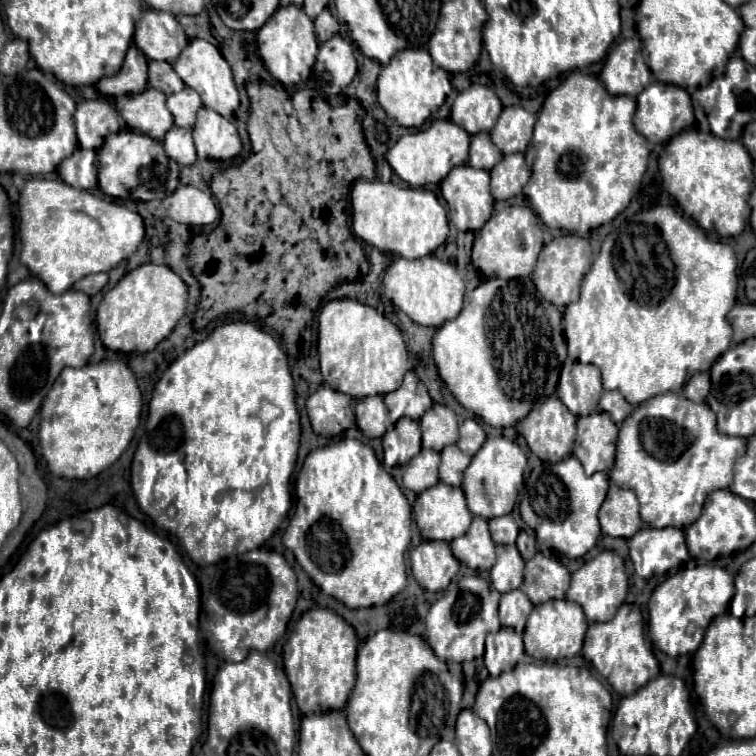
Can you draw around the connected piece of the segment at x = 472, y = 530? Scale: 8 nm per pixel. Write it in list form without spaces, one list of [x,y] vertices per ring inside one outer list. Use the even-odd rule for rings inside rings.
[[[475,516],[473,522],[471,522],[471,526],[469,526],[469,530],[463,536],[459,536],[459,538],[455,538],[451,542],[451,550],[453,550],[455,558],[459,562],[467,564],[469,568],[473,568],[473,570],[489,570],[493,566],[493,562],[495,562],[495,542],[491,540],[487,520]]]

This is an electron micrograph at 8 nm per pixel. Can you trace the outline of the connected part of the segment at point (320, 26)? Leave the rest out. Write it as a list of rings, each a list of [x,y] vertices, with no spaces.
[[[325,8],[317,18],[315,18],[315,32],[319,42],[329,40],[333,34],[339,32],[339,22],[333,18],[333,14]]]

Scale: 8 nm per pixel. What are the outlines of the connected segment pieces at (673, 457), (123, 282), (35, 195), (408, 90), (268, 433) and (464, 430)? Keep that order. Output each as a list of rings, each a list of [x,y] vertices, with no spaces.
[[[661,394],[637,406],[621,424],[617,458],[609,478],[613,484],[625,486],[637,494],[641,504],[641,518],[647,526],[687,528],[701,516],[703,502],[709,492],[729,488],[733,482],[733,464],[741,454],[745,454],[745,442],[745,438],[719,434],[715,414],[707,404],[695,404],[681,394]]]
[[[141,264],[127,272],[111,290],[105,292],[96,312],[96,325],[101,342],[115,352],[149,352],[171,334],[185,314],[187,286],[165,264]]]
[[[30,178],[19,198],[21,210],[21,262],[39,276],[53,294],[63,294],[79,278],[93,272],[109,272],[133,254],[145,236],[137,212],[115,202],[101,200],[87,190],[77,190],[61,180]]]
[[[399,50],[393,60],[381,68],[377,80],[377,98],[393,124],[405,128],[419,128],[453,90],[449,78],[449,72],[433,66],[433,60],[427,50]]]
[[[227,322],[227,324],[217,326],[203,342],[197,342],[193,348],[189,348],[185,354],[181,354],[161,374],[161,378],[153,390],[153,396],[149,402],[149,418],[145,424],[151,446],[147,442],[140,442],[137,447],[131,466],[131,488],[133,488],[133,494],[135,494],[139,508],[147,516],[151,516],[159,528],[165,528],[167,532],[177,536],[181,548],[189,554],[189,558],[197,566],[203,566],[203,562],[213,564],[213,562],[219,562],[231,554],[243,554],[243,552],[261,547],[263,542],[267,542],[275,534],[275,530],[279,528],[279,524],[283,522],[283,518],[287,516],[287,512],[291,508],[290,478],[291,472],[295,468],[297,448],[299,448],[299,414],[297,414],[293,378],[289,372],[291,370],[287,364],[287,356],[279,348],[279,344],[275,342],[273,336],[269,336],[267,332],[259,330],[257,326],[253,326],[249,322]]]
[[[467,418],[467,420],[459,426],[459,442],[457,442],[457,446],[459,446],[465,454],[473,456],[473,454],[483,446],[485,438],[487,438],[487,436],[485,436],[483,428],[481,428],[473,418]]]

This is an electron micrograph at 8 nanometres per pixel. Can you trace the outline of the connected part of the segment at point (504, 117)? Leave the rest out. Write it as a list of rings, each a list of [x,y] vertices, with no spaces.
[[[521,106],[503,108],[497,126],[493,126],[491,130],[491,140],[503,154],[525,152],[529,140],[533,138],[533,126],[535,116],[525,108]]]

